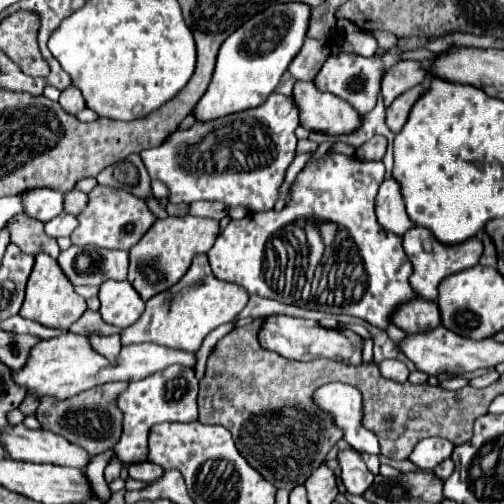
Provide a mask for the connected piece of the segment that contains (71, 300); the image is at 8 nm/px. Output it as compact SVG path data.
M45 253L37 255L33 273L27 283L27 295L25 295L25 301L23 301L19 315L25 319L31 319L31 321L37 321L45 327L69 329L81 317L81 313L85 313L85 309L87 309L85 299L81 295L77 295L73 291L73 285L69 283L69 279L65 279L65 275L61 275L57 261Z

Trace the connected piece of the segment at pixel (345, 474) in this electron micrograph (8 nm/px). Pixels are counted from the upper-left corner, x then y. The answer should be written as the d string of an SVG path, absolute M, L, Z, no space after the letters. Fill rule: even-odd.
M351 447L339 451L337 455L341 465L341 481L349 493L363 495L363 491L373 483L373 473L367 469L361 455Z

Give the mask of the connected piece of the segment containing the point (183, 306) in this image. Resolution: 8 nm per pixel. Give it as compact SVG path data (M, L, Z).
M201 253L193 259L193 265L189 267L187 275L183 275L177 285L147 301L147 309L141 319L121 331L121 343L151 341L173 349L197 351L205 335L211 333L215 327L229 323L247 305L247 299L249 293L245 291L245 287L215 277L209 267L207 255Z

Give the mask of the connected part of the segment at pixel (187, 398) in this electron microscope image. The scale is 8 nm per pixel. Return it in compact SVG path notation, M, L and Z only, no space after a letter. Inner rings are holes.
M171 365L143 381L133 381L117 397L117 407L123 411L123 433L115 445L115 453L123 463L147 461L147 433L155 423L179 421L189 423L197 419L197 389L195 371L181 365Z

